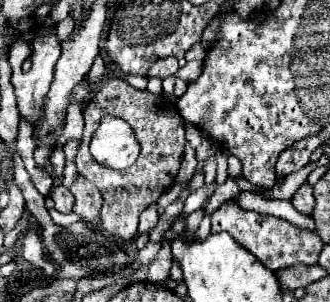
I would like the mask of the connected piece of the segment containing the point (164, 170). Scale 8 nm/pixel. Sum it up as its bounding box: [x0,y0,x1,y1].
[76,77,186,241]

